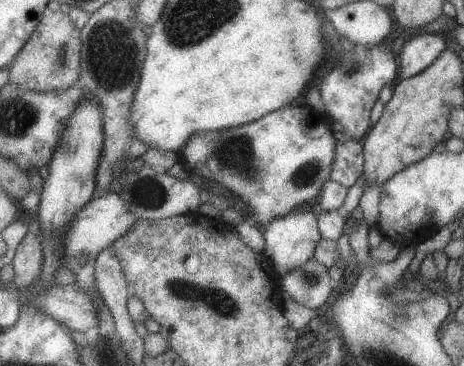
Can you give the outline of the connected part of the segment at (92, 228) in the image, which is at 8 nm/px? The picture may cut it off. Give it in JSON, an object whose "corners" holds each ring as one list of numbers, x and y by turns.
{"corners":[[108,192,96,197,93,196,86,206,75,215,73,222,69,225,63,237,65,250,63,251,62,267,69,269,74,274,74,283,86,289,92,295,94,306,96,306,96,314,98,315,96,332,104,338,114,338,115,324,108,308,106,308,95,288,95,278,93,277,94,263,97,254,102,249,112,246,117,238,125,235,138,219,140,218,126,206,125,200,120,195]]}

